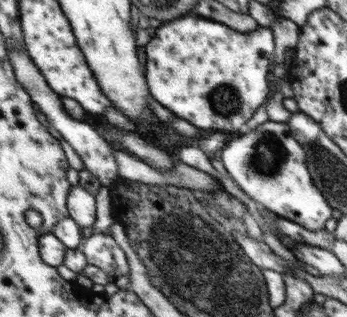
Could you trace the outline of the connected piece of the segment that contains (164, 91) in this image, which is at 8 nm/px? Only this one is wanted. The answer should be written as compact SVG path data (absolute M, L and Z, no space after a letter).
M186 16L186 18L178 18L178 20L172 20L164 26L160 26L154 34L154 38L144 46L146 50L146 80L148 80L148 88L150 88L150 94L154 96L154 100L158 100L162 106L166 106L170 112L174 112L178 118L184 118L188 120L192 126L196 128L214 128L215 131L229 132L231 135L242 132L248 118L254 115L254 112L262 106L268 100L270 96L270 82L268 82L268 72L272 71L272 54L275 49L275 40L273 32L268 27L258 26L254 32L236 32L236 30L230 30L228 26L220 24L220 22L214 22L214 20L206 20L206 18L200 18L200 16Z

